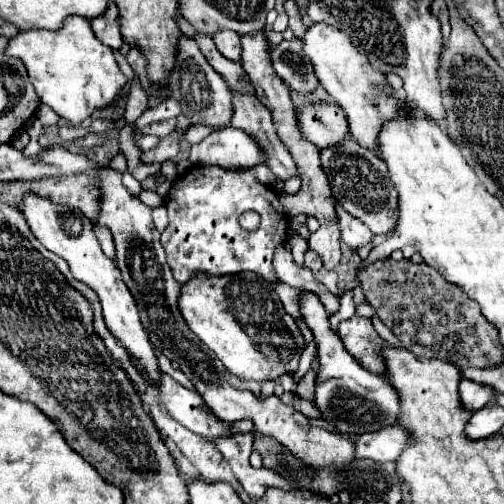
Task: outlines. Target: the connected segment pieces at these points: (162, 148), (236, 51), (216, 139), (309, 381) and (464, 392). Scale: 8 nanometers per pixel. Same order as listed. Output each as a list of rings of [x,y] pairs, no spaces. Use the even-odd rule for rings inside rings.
[[[171,132],[167,138],[161,138],[159,146],[155,150],[149,150],[149,152],[143,152],[141,154],[141,162],[145,164],[151,164],[151,162],[165,162],[165,160],[171,160],[177,156],[179,152],[179,140],[181,140],[181,132]]]
[[[217,32],[217,36],[213,36],[213,42],[225,58],[229,58],[233,62],[241,60],[241,44],[239,44],[239,36],[235,32]]]
[[[227,126],[193,144],[189,160],[191,164],[221,164],[221,168],[245,170],[261,164],[263,152],[249,134]]]
[[[309,370],[299,382],[297,382],[297,394],[305,400],[311,400],[313,402],[313,388],[315,388],[315,370]]]
[[[463,378],[459,382],[459,398],[467,412],[477,412],[477,410],[485,408],[487,404],[493,402],[493,396],[495,396],[495,390],[485,384],[477,384],[467,378]]]

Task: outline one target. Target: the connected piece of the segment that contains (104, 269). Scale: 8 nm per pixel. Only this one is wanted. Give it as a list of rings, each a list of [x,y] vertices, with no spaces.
[[[27,192],[27,194],[21,198],[21,208],[19,208],[19,210],[21,210],[21,214],[25,216],[25,220],[27,220],[29,228],[31,228],[31,232],[37,236],[37,240],[41,240],[41,244],[43,244],[47,250],[51,250],[53,254],[57,254],[57,256],[61,256],[63,260],[67,260],[67,264],[69,264],[69,268],[71,268],[71,274],[73,274],[77,280],[89,284],[89,286],[97,292],[97,296],[99,296],[99,300],[101,300],[101,306],[103,306],[103,318],[105,318],[107,328],[119,338],[119,342],[125,346],[125,350],[131,354],[131,358],[137,362],[137,366],[139,366],[141,370],[145,370],[147,378],[149,378],[149,380],[157,380],[159,374],[161,374],[161,370],[159,370],[159,364],[157,364],[157,356],[155,356],[155,352],[153,352],[153,348],[151,348],[149,334],[145,332],[145,328],[143,328],[143,324],[141,324],[141,320],[139,320],[137,304],[135,304],[135,300],[133,300],[129,288],[125,288],[125,282],[121,280],[121,272],[117,272],[117,264],[111,262],[111,260],[103,254],[103,250],[101,250],[101,246],[99,246],[99,242],[97,242],[97,238],[95,238],[95,234],[93,234],[93,224],[91,224],[91,220],[89,220],[87,216],[81,216],[81,212],[73,212],[73,210],[67,208],[67,206],[53,204],[49,198],[37,196],[35,192]]]

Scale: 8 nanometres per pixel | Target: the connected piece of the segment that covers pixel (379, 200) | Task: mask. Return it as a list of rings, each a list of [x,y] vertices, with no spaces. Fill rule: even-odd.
[[[347,138],[333,148],[321,148],[321,166],[325,168],[333,196],[351,216],[367,224],[373,234],[389,232],[397,224],[397,192],[385,164],[375,152],[359,146],[353,138]]]

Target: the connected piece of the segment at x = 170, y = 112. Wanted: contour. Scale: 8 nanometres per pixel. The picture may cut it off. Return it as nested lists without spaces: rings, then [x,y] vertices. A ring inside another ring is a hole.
[[[165,100],[158,107],[147,109],[137,120],[134,126],[142,130],[152,122],[176,118],[181,114],[181,107],[175,100]]]

